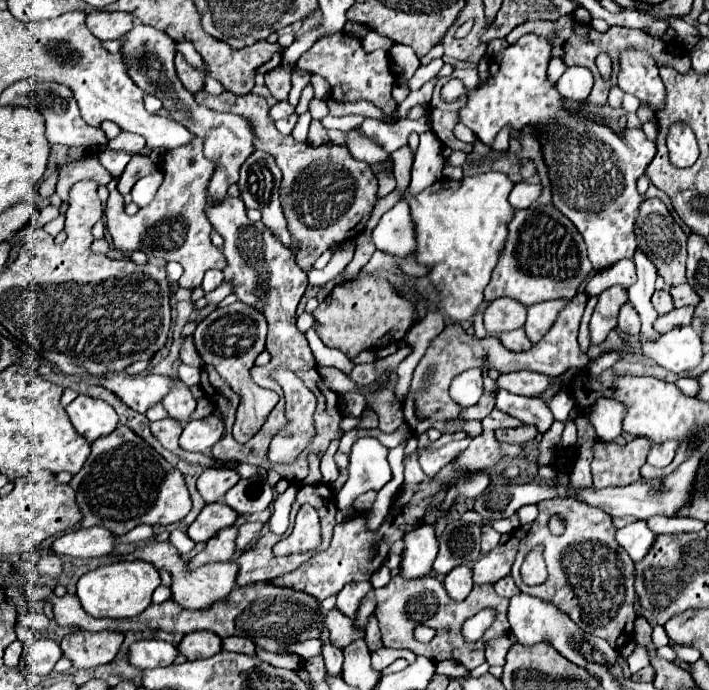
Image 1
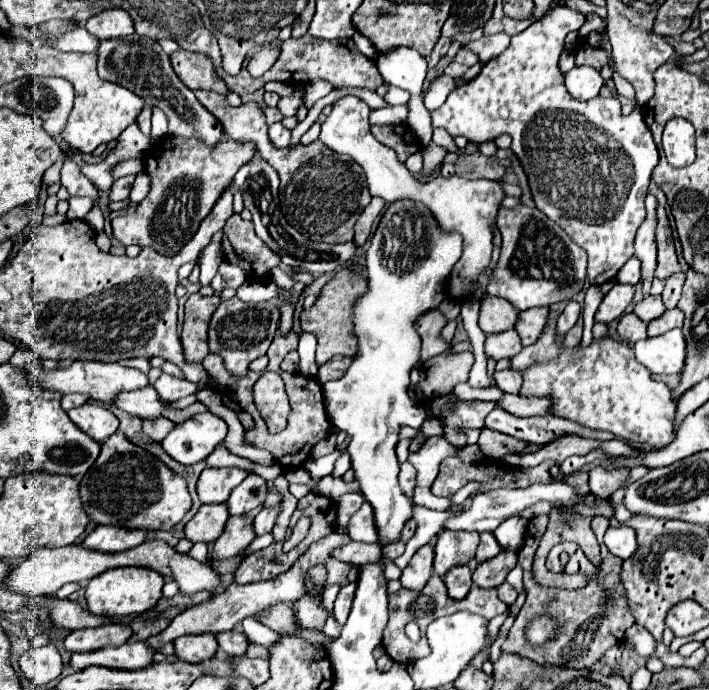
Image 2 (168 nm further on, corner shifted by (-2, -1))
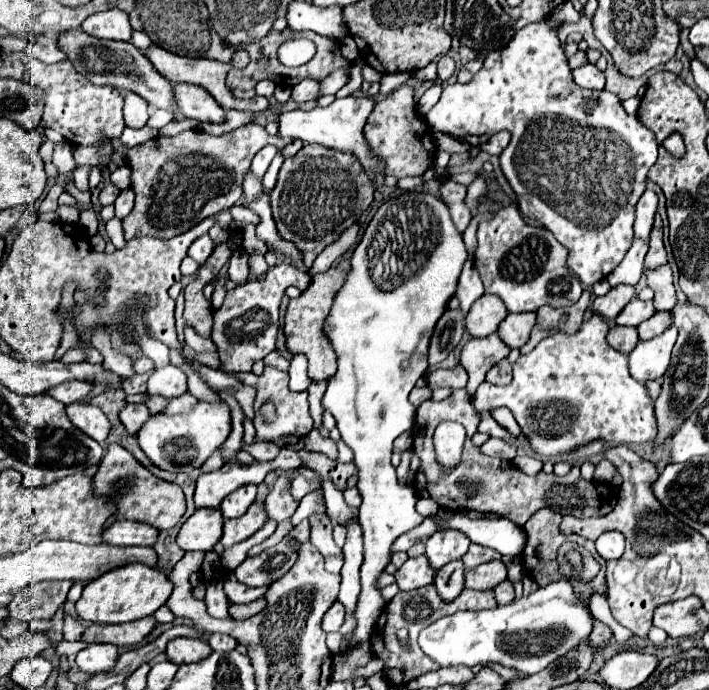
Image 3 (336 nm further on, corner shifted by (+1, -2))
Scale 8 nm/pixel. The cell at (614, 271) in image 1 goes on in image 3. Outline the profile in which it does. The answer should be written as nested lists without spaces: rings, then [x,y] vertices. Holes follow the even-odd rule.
[[[635,238],[633,246],[625,254],[623,262],[609,274],[607,282],[611,286],[617,286],[617,284],[633,284],[635,286],[643,274],[643,260],[645,260],[647,250],[649,250],[649,246],[645,242],[641,242],[639,238]]]

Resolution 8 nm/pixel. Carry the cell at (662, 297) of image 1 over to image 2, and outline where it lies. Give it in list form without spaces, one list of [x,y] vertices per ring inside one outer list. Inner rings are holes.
[[[648,295],[648,297],[644,297],[640,303],[636,303],[636,307],[634,307],[634,313],[636,313],[644,323],[650,323],[652,319],[660,317],[664,311],[666,311],[666,307],[664,307],[660,295],[656,295],[656,297]]]

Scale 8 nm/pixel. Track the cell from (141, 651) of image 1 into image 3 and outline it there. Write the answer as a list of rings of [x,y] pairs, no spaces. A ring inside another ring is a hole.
[[[91,644],[77,654],[77,666],[87,674],[101,674],[113,670],[119,658],[119,648],[113,644]]]

